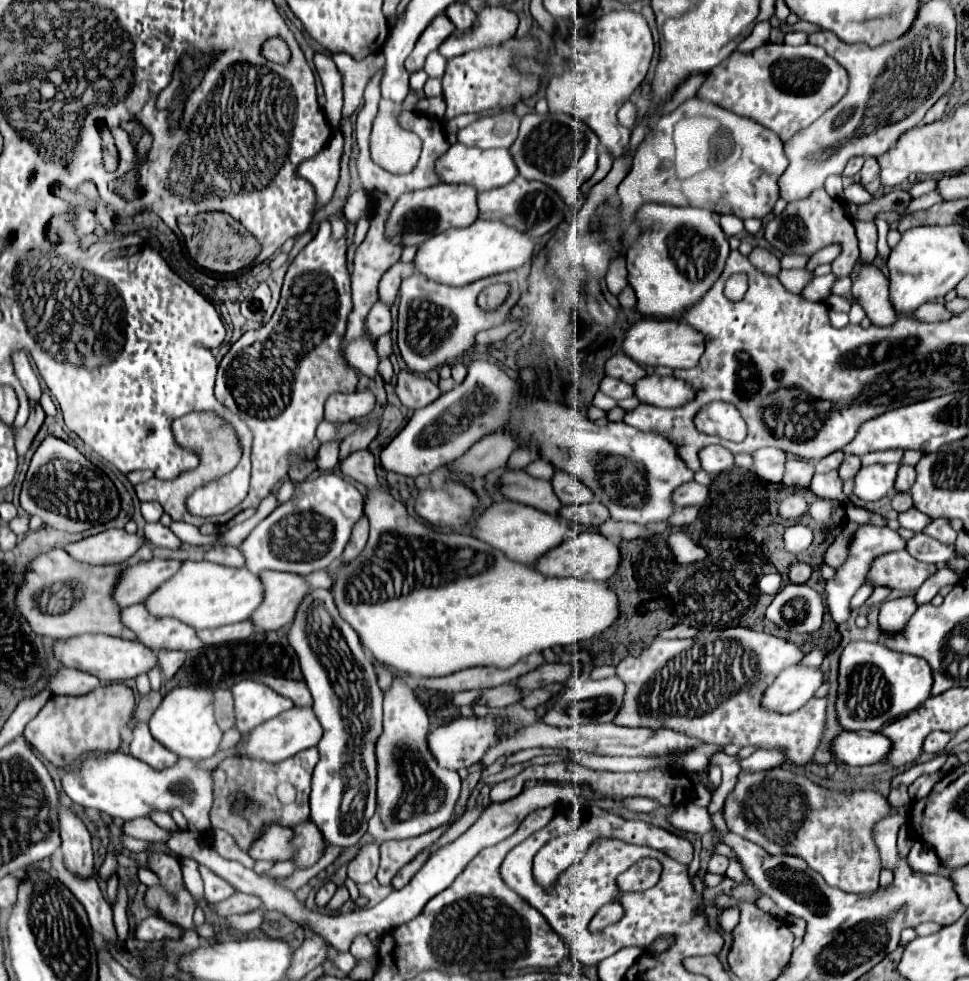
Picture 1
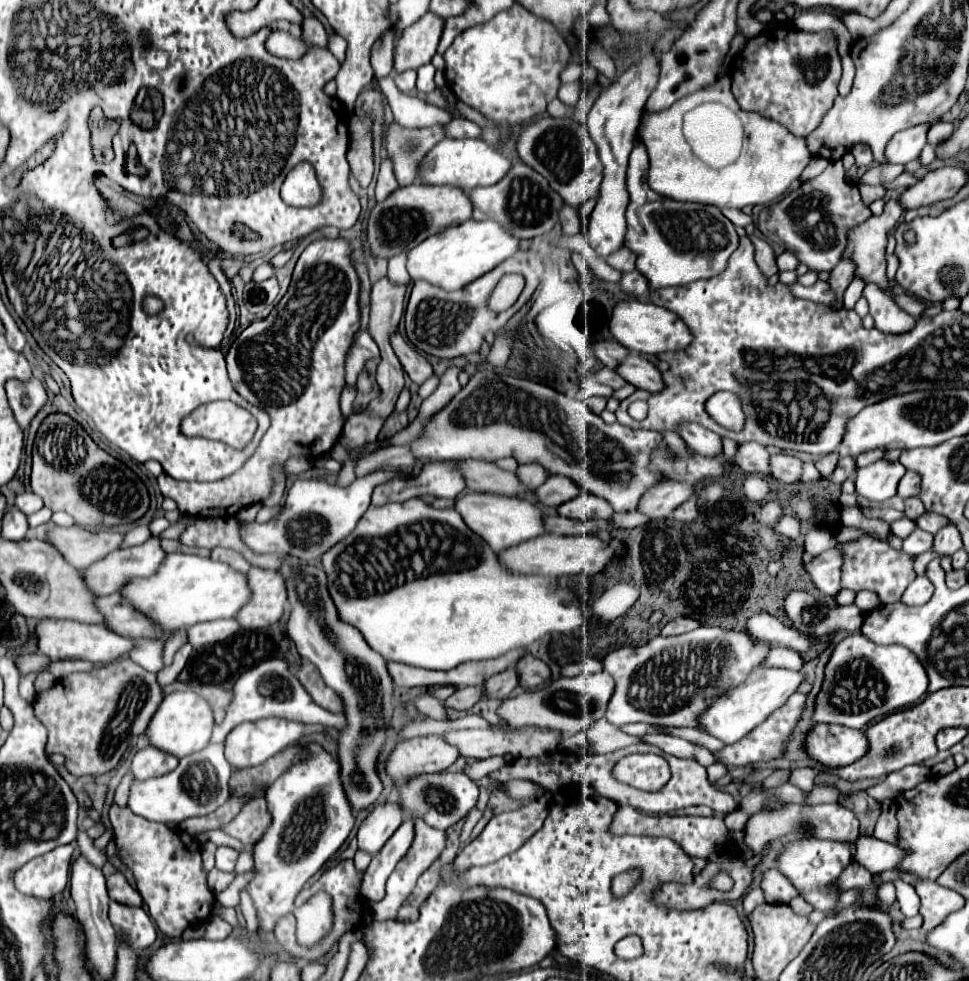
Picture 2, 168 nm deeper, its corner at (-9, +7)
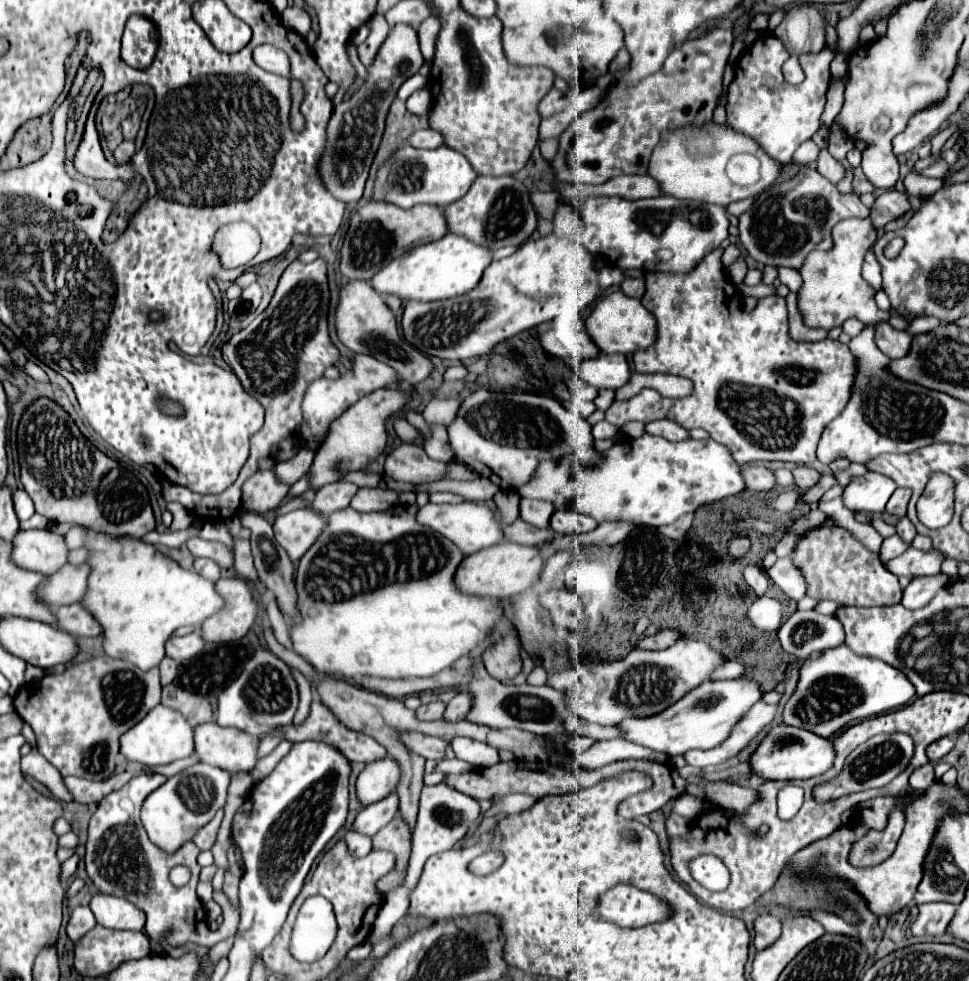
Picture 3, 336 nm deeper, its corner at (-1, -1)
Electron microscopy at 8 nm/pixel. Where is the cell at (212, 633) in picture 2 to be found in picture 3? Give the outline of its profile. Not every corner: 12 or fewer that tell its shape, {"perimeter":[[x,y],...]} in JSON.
{"perimeter":[[199,633],[169,637],[165,655],[185,661],[203,649]]}

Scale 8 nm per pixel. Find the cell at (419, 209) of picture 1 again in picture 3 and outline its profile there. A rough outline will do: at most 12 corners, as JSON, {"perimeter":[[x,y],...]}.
{"perimeter":[[369,201],[349,221],[339,271],[371,279],[437,241],[435,205]]}

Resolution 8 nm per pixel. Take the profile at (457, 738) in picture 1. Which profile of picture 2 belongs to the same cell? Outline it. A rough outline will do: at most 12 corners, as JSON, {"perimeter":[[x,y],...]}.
{"perimeter":[[441,735],[397,743],[387,771],[409,775],[445,771],[459,749]]}

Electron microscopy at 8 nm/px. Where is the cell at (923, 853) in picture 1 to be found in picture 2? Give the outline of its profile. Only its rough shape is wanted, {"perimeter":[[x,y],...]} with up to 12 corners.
{"perimeter":[[859,837],[855,861],[871,873],[895,869],[911,855],[881,839]]}

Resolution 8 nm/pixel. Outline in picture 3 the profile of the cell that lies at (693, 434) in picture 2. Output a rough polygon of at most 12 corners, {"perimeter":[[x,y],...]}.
{"perimeter":[[671,419],[645,425],[645,433],[667,441],[687,439],[687,431]]}

